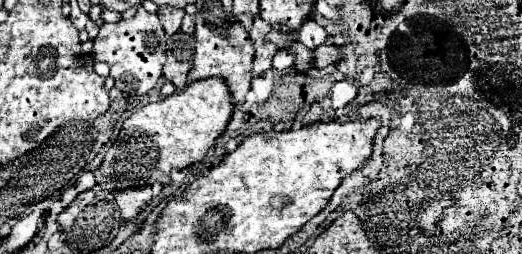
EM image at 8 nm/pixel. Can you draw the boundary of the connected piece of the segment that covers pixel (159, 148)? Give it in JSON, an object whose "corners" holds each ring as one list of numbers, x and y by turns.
{"corners":[[206,78,198,82,190,82,182,92,176,92,162,102,150,102,142,108,138,108,128,120,124,120,116,140,112,136,110,146,104,154,102,164,96,168,94,178,96,186,106,192,116,190,128,190,128,188,142,188,152,184,170,184,170,172,172,170,184,170,192,166,194,162,200,162,210,148,214,148,216,140,224,134,228,122,232,116,232,104,230,104,230,92,226,92,226,84,218,78]]}

